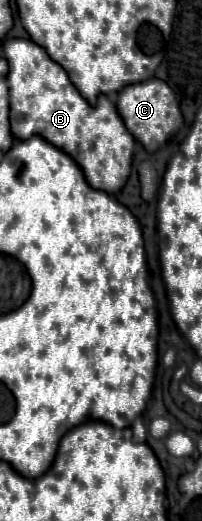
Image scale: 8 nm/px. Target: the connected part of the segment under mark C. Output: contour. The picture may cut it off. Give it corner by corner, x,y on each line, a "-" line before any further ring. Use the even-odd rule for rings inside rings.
148,79
148,81
142,81
142,83
126,85
118,93
116,107
118,107
118,113
122,115
128,131
148,151
156,151
184,123
182,111
180,111
180,103
176,99
176,93
160,79

